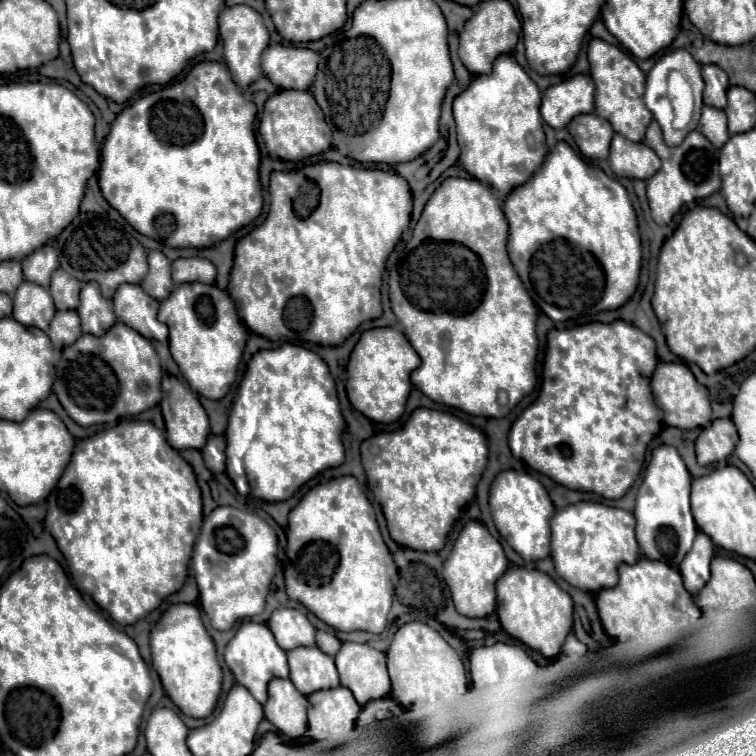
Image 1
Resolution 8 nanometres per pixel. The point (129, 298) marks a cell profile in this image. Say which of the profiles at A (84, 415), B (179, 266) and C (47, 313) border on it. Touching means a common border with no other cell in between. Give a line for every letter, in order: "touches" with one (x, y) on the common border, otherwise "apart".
A: touches (134, 329)
B: apart
C: apart

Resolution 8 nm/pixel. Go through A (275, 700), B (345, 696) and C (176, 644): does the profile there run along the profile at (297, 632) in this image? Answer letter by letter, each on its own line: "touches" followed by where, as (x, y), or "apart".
A: apart
B: apart
C: apart

